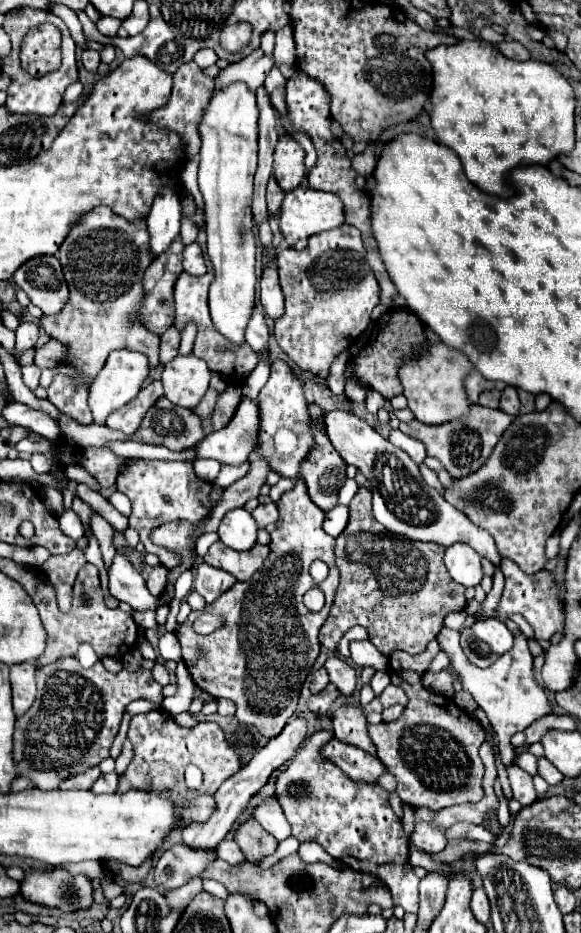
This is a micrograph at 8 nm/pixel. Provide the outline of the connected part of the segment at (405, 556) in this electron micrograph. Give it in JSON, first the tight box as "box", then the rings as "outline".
{"box":[320,488,466,656],"outline":[[[360,488],[354,500],[350,502],[350,520],[346,530],[336,538],[336,566],[340,570],[340,586],[336,590],[336,598],[330,610],[330,616],[320,628],[320,642],[330,652],[334,652],[340,636],[352,626],[364,626],[368,630],[368,640],[386,656],[396,650],[404,650],[408,654],[420,654],[426,650],[426,644],[436,638],[442,628],[442,618],[448,612],[466,608],[466,588],[458,586],[444,562],[444,548],[434,542],[418,542],[414,544],[372,544],[376,534],[382,534],[384,528],[372,516],[372,492],[368,488]]]}

